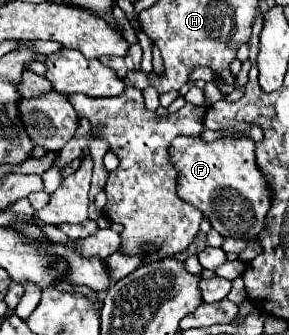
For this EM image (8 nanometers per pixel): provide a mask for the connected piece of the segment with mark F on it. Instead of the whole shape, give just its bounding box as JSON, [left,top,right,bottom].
[170,137,270,239]

